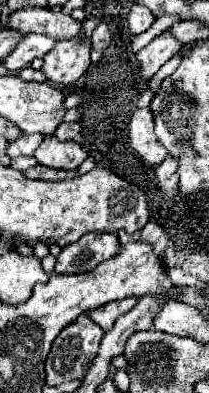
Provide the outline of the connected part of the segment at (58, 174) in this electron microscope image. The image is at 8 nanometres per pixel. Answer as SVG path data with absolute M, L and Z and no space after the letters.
M35 166L31 170L25 172L27 178L35 178L35 180L65 180L65 178L73 178L77 176L79 170L55 170L55 168L47 168L47 166Z

